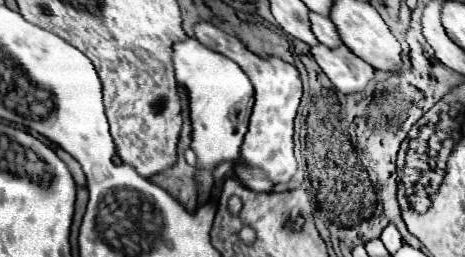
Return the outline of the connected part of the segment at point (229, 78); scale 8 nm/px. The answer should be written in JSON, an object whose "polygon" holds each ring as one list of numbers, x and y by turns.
{"polygon":[[187,38,173,46,175,78,187,88,191,108,191,150,197,156,195,190,197,194,209,194,213,188,213,170,217,164,239,158,239,148,247,132,247,122,253,108,253,88,247,74,219,52,209,50,197,38]]}

